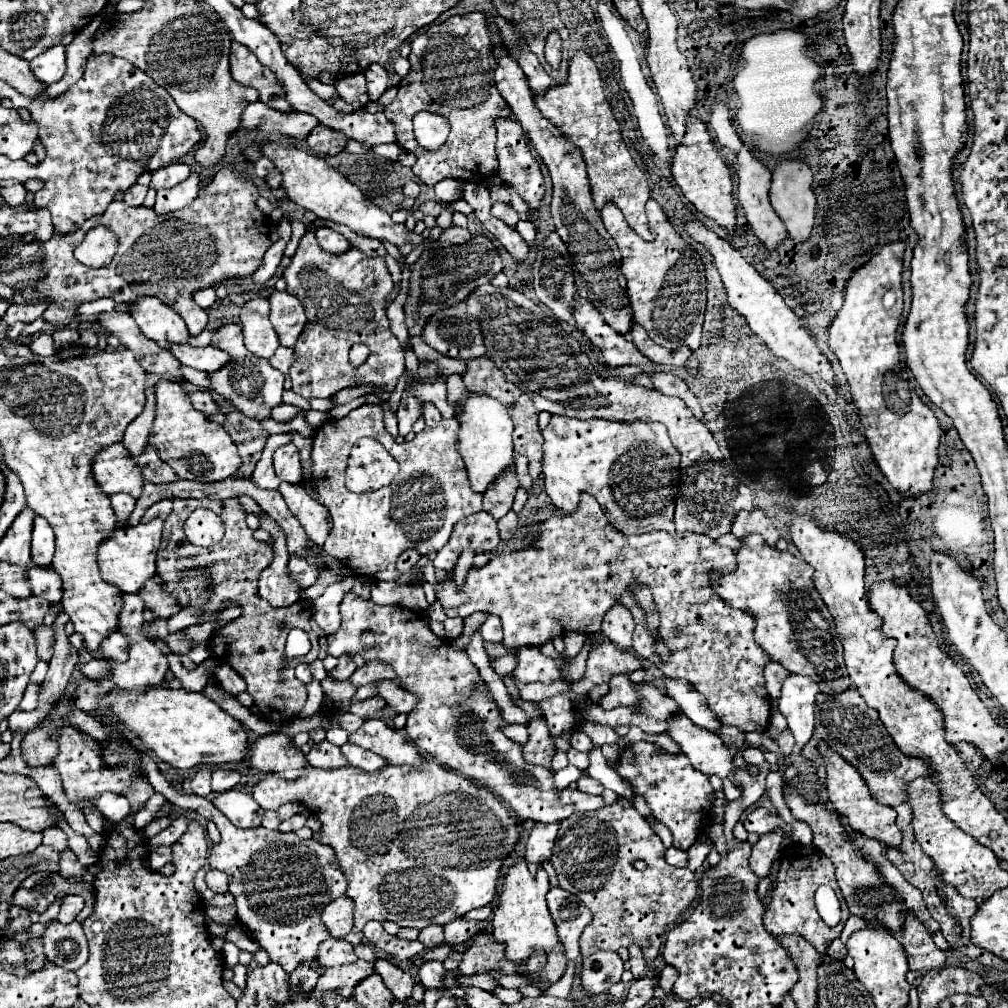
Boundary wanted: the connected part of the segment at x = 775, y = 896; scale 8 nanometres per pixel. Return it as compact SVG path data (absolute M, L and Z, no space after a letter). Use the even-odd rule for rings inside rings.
M798 844L786 846L782 850L782 854L780 854L778 882L776 882L776 888L772 890L770 904L766 906L766 912L764 912L764 926L766 926L766 930L770 930L770 934L774 934L774 936L778 936L778 934L802 934L818 952L822 952L826 948L826 942L832 942L834 938L840 936L842 926L844 926L848 916L850 916L850 912L848 912L846 902L842 900L842 892L838 890L838 882L836 882L836 876L834 876L832 862L816 846L798 846ZM822 884L832 886L834 892L840 898L842 920L840 920L838 928L826 926L824 920L820 918L818 910L816 910L814 892Z

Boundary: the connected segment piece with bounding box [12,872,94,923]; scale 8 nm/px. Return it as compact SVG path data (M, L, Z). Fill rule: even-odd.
M36 872L20 884L12 898L12 904L44 912L56 898L62 898L64 894L80 894L85 903L76 920L82 923L93 912L94 899L90 896L91 890L92 884L80 882L76 878L62 878L58 872Z

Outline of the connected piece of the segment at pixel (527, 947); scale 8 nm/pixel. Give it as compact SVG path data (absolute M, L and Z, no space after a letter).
M518 858L516 864L508 868L508 872L502 876L502 880L504 884L500 888L498 904L492 914L492 934L498 942L506 944L506 958L512 962L524 962L534 950L544 950L548 954L544 972L532 980L536 986L540 986L542 982L554 984L564 974L566 958L564 958L562 944L558 942L554 920L546 906L546 892L550 888L548 874L544 872L544 868L538 868L536 874L530 874L526 862Z

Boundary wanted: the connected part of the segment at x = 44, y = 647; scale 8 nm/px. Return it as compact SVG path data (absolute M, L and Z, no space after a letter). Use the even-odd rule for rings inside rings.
M42 624L38 626L38 630L32 632L36 638L36 646L38 646L38 658L48 662L52 658L52 644L54 644L54 632L50 626Z

